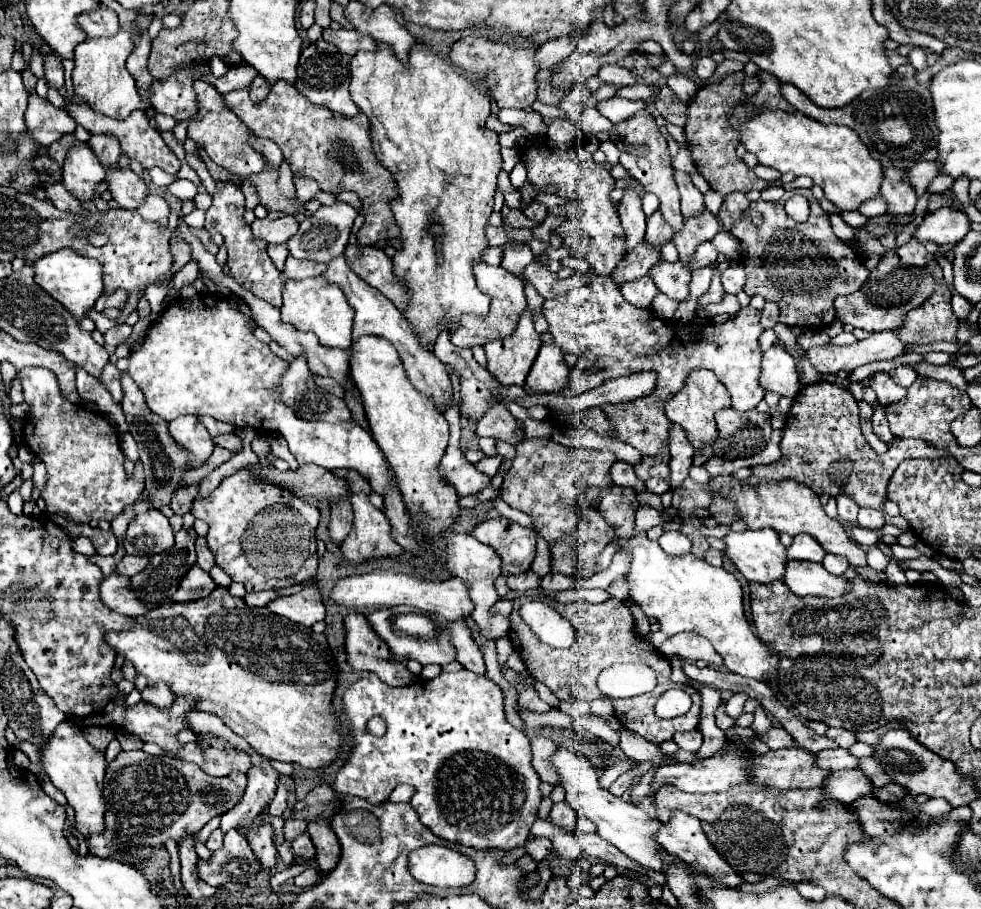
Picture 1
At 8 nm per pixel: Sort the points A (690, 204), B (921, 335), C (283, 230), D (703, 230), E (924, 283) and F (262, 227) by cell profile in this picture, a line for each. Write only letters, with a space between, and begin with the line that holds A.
A
B
C F
D
E

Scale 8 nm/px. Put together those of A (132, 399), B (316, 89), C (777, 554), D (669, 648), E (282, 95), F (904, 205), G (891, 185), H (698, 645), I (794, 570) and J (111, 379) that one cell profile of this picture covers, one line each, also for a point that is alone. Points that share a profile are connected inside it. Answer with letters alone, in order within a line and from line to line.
A
B
C
D H
E
F G
I
J

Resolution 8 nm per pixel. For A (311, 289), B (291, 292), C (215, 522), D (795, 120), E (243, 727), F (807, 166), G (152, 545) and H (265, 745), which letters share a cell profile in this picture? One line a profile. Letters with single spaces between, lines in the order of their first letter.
A B
C
D F
E H
G

